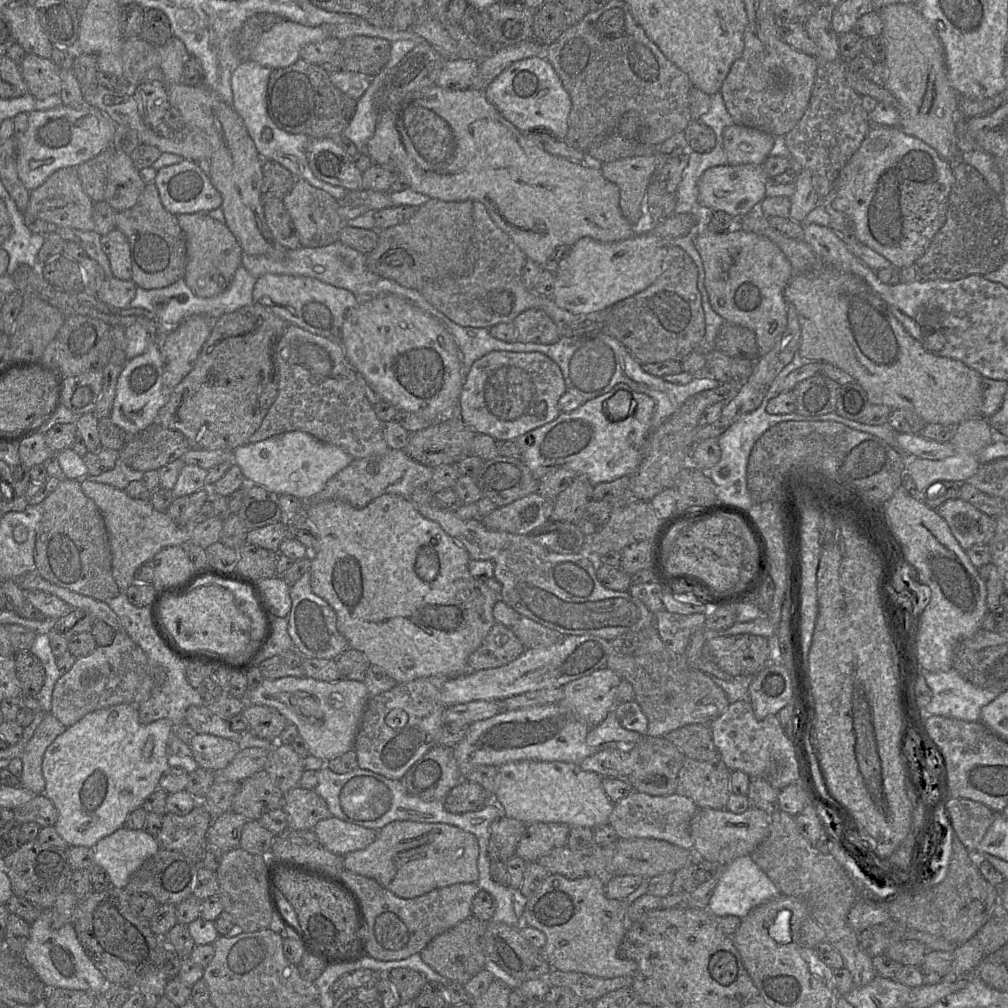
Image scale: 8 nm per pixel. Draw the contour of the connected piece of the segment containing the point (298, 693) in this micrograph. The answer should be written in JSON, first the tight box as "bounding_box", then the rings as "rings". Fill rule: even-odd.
{"bounding_box":[205,676,370,762],"rings":[[[286,676],[277,679],[264,679],[262,684],[254,690],[249,690],[244,699],[239,699],[224,693],[211,702],[205,702],[208,708],[219,717],[228,720],[235,714],[243,712],[247,704],[263,704],[278,710],[284,717],[296,725],[299,735],[305,740],[310,754],[325,762],[353,750],[363,715],[369,701],[370,694],[364,681],[339,679],[335,682],[317,680],[308,676]]]}

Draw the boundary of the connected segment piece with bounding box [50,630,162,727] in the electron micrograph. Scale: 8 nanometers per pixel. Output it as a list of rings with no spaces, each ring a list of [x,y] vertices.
[[[116,631],[110,645],[97,646],[91,654],[77,658],[71,669],[59,677],[53,688],[50,713],[69,727],[98,709],[122,703],[139,706],[151,697],[161,680],[162,670],[125,631]]]

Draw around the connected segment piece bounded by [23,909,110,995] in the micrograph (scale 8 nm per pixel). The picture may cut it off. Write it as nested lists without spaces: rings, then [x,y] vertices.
[[[43,909],[40,916],[30,924],[29,938],[23,950],[23,960],[39,979],[49,988],[82,990],[99,995],[110,983],[95,967],[78,940],[72,923],[52,929],[51,909]]]

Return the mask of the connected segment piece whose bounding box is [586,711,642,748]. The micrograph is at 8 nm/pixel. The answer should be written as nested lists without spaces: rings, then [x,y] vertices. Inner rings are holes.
[[[610,711],[601,724],[589,730],[586,745],[595,748],[598,745],[610,742],[637,744],[641,738],[642,736],[639,733],[623,728],[616,713]]]

